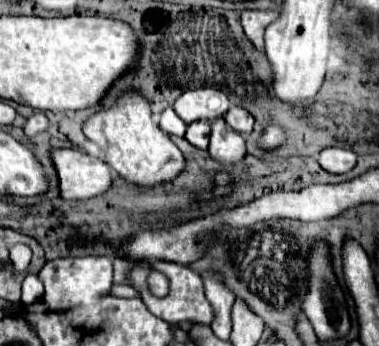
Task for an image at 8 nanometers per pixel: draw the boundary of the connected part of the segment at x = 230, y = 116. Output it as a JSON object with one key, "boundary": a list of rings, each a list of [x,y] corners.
{"boundary":[[[231,106],[227,112],[225,112],[225,122],[237,130],[239,134],[243,136],[249,136],[253,132],[253,116],[245,110],[245,108],[239,108],[239,106]]]}

